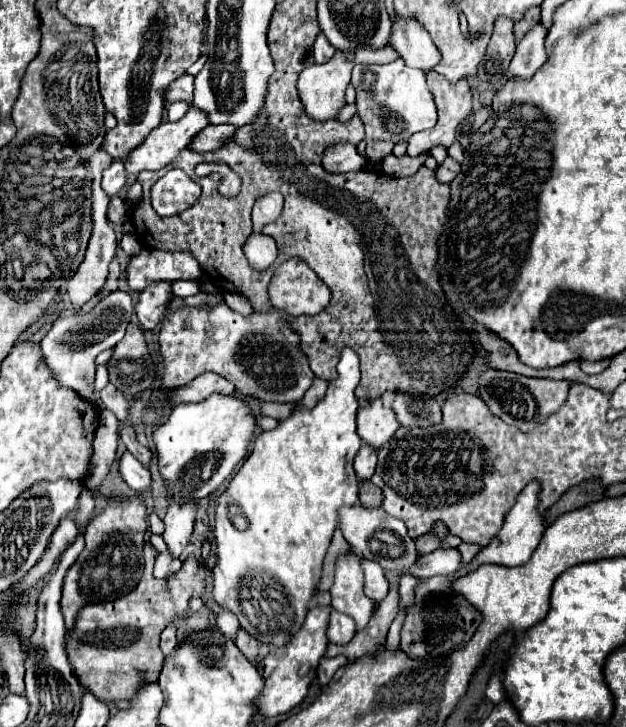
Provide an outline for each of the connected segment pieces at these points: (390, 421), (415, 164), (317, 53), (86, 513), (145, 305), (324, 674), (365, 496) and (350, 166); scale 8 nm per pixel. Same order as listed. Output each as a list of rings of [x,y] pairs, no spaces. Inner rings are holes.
[[[370,400],[366,406],[360,406],[358,412],[358,436],[364,444],[372,448],[382,448],[394,432],[400,428],[392,408],[386,408],[382,400]]]
[[[424,152],[424,154],[420,154],[420,156],[416,156],[416,158],[412,158],[412,156],[402,156],[402,158],[396,158],[396,156],[388,156],[388,158],[384,158],[382,160],[382,172],[386,174],[386,176],[394,176],[394,178],[406,178],[406,176],[412,176],[412,174],[416,174],[418,172],[418,168],[426,162],[426,158],[428,158],[430,154],[428,152]]]
[[[320,32],[316,36],[316,42],[312,46],[312,60],[314,62],[328,62],[336,54],[336,48],[326,40],[326,36]]]
[[[83,488],[80,497],[78,499],[78,513],[75,519],[79,525],[87,525],[90,519],[95,515],[96,500],[92,496],[91,491],[88,488]]]
[[[154,282],[140,292],[136,302],[136,316],[144,330],[154,330],[166,316],[172,302],[172,282]]]
[[[344,655],[322,658],[322,664],[318,666],[318,682],[320,682],[320,684],[328,684],[328,682],[334,678],[334,674],[338,672],[338,668],[341,668],[347,663],[348,660]]]
[[[360,482],[360,504],[364,508],[380,508],[384,494],[372,482]]]
[[[342,142],[326,150],[322,164],[330,172],[360,172],[366,166],[366,160],[358,154],[354,144]]]

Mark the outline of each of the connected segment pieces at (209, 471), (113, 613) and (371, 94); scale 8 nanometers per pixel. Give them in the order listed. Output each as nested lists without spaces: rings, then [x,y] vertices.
[[[212,394],[196,404],[178,404],[156,428],[158,466],[168,484],[168,496],[204,498],[214,494],[246,456],[256,430],[256,414],[242,396]]]
[[[150,542],[144,544],[144,556],[146,568],[138,586],[116,600],[86,606],[78,614],[74,630],[66,636],[66,652],[74,674],[80,684],[102,702],[132,700],[146,684],[158,682],[164,666],[164,654],[158,648],[160,634],[166,626],[170,626],[170,622],[184,616],[192,596],[204,594],[208,574],[212,572],[210,566],[198,562],[194,556],[188,556],[178,574],[168,580],[158,580],[152,576],[158,552]]]
[[[404,60],[384,66],[370,64],[352,68],[352,84],[356,88],[356,106],[366,128],[366,138],[398,142],[436,124],[436,104],[426,86],[426,74],[408,68]]]

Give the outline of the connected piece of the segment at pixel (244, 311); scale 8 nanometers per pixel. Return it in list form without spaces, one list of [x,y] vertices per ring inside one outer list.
[[[223,292],[225,303],[234,311],[243,316],[253,313],[253,308],[245,296],[239,296],[238,292]]]

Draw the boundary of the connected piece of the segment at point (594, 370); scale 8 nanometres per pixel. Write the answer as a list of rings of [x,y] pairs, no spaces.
[[[608,358],[596,360],[596,362],[592,362],[592,360],[580,360],[580,368],[582,368],[582,372],[586,372],[586,374],[598,374],[598,372],[602,372],[608,364],[610,364]]]

